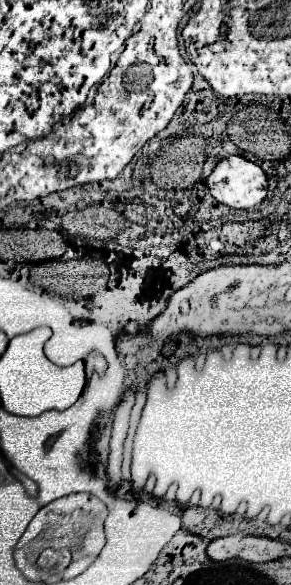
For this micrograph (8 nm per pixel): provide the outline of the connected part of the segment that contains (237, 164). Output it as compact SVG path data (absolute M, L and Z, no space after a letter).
M241 155L221 159L207 177L209 193L231 209L255 209L267 195L267 175Z

